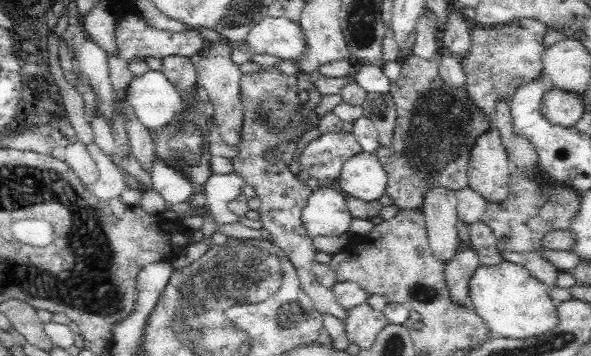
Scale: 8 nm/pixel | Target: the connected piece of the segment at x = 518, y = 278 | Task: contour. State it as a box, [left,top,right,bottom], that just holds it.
[469,260,558,339]

